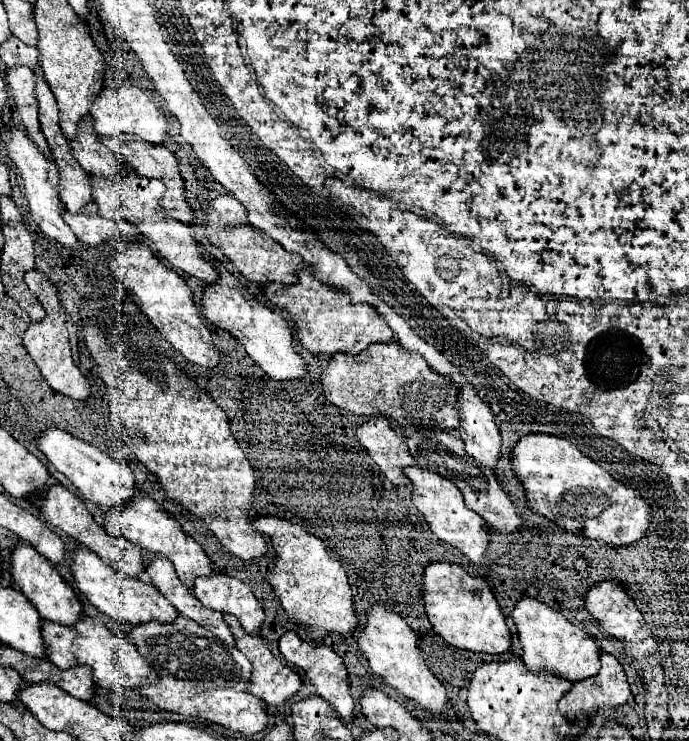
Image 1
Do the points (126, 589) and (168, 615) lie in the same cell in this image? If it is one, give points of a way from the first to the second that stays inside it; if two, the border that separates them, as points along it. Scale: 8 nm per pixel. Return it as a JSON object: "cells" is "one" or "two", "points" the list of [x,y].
{"cells":"one","points":[[167,615]]}

